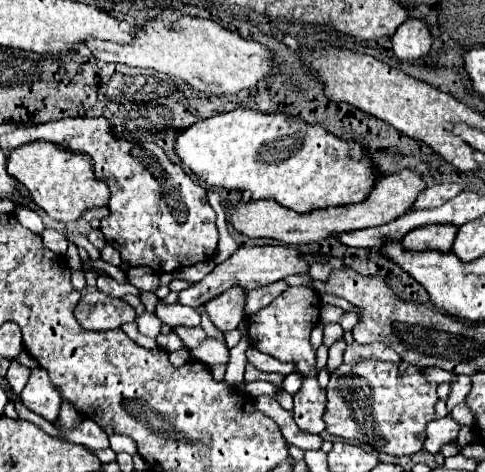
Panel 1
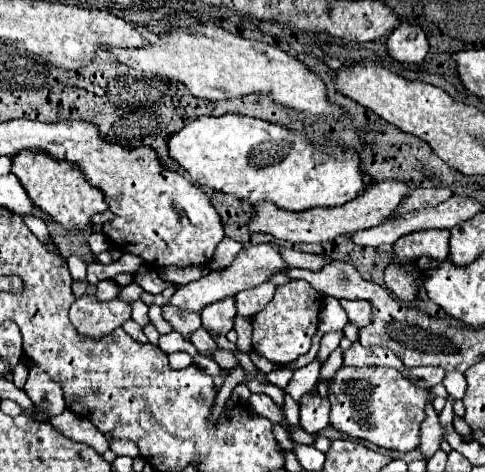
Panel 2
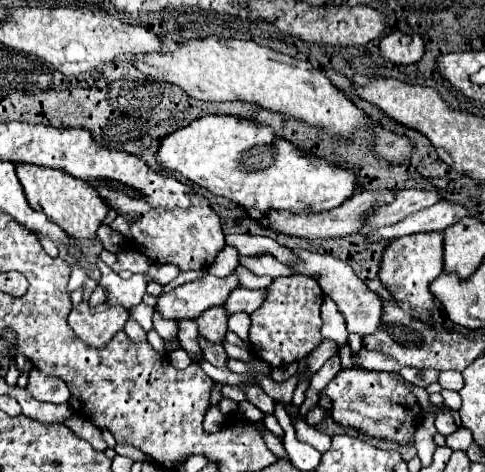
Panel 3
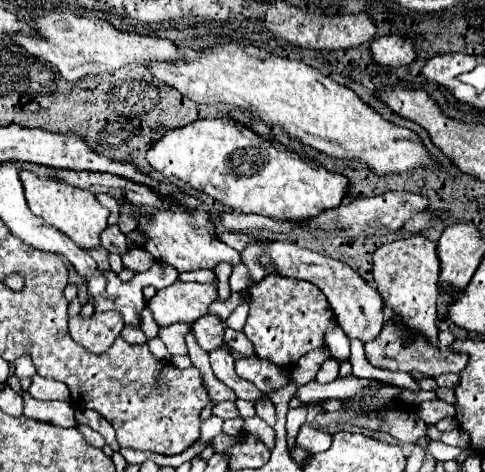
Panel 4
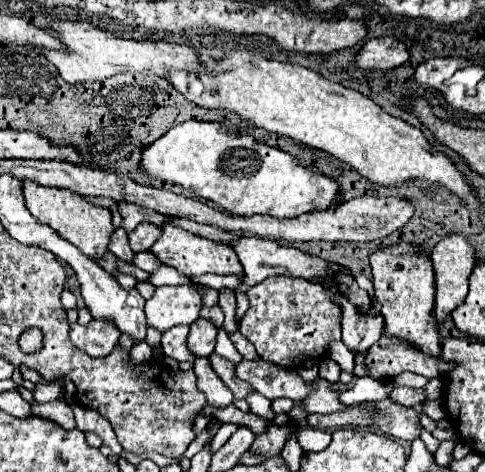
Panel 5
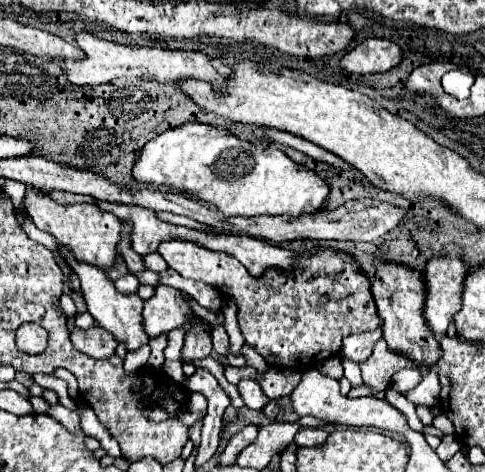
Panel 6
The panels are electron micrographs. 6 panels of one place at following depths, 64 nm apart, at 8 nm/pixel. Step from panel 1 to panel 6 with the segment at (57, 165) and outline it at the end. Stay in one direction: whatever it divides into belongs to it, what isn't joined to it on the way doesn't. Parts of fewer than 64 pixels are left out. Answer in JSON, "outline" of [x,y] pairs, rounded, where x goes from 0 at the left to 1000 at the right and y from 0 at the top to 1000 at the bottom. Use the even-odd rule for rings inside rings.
{"outline":[[[62,398],[54,407],[54,449],[66,462],[66,470],[74,475],[74,483],[107,496],[128,521],[136,521],[148,534],[148,542],[161,555],[186,559],[202,572],[227,572],[239,564],[243,513],[247,513],[247,487],[252,487],[252,470],[239,458],[214,453],[202,441],[194,441],[190,432],[124,436],[124,432],[107,428],[99,415],[74,411]]]}

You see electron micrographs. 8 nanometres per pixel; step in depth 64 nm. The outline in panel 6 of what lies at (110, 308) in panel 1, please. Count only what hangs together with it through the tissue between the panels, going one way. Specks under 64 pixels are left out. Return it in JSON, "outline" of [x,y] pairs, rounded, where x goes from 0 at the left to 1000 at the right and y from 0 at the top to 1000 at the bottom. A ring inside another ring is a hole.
{"outline":[[[190,691],[181,699],[153,699],[144,708],[144,720],[148,729],[169,746],[169,750],[181,750],[186,758],[227,758],[239,742],[239,720],[231,720],[231,708],[227,703],[214,703],[214,695],[206,691]]]}

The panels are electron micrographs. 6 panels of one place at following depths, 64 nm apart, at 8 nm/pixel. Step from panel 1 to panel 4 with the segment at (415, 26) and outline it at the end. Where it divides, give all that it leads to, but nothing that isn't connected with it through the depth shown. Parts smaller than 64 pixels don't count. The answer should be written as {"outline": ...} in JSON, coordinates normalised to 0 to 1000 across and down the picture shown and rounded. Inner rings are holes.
{"outline":[[[784,76],[763,89],[763,114],[767,131],[784,140],[837,140],[858,123],[858,110],[845,89],[821,81],[821,76]]]}

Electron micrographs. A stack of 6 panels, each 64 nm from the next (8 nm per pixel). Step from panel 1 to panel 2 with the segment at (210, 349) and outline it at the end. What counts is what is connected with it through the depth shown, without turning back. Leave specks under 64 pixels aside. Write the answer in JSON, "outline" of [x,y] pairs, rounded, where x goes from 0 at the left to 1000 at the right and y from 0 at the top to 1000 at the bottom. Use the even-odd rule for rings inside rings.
{"outline":[[[449,746],[445,754],[441,754],[441,763],[458,775],[458,780],[466,780],[466,784],[478,784],[478,780],[487,780],[491,775],[491,763],[474,750],[474,746]]]}

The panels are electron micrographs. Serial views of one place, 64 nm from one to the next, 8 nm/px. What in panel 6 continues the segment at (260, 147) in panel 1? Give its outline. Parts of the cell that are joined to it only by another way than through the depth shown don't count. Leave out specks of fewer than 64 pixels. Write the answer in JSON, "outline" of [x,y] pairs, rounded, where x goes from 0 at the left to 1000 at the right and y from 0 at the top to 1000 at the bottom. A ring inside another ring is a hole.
{"outline":[[[408,258],[351,271],[301,301],[272,356],[272,377],[297,390],[363,398],[416,428],[433,428],[466,462],[610,462],[660,445],[676,415],[676,390],[652,364],[602,343],[581,318],[565,309],[532,314],[466,275]]]}

